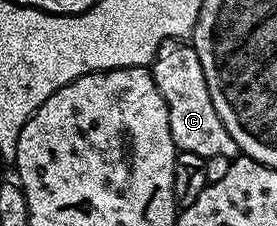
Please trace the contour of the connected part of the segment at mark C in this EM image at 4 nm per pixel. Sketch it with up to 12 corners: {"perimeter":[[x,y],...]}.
{"perimeter":[[161,46],[150,69],[177,151],[240,154],[198,52]]}

